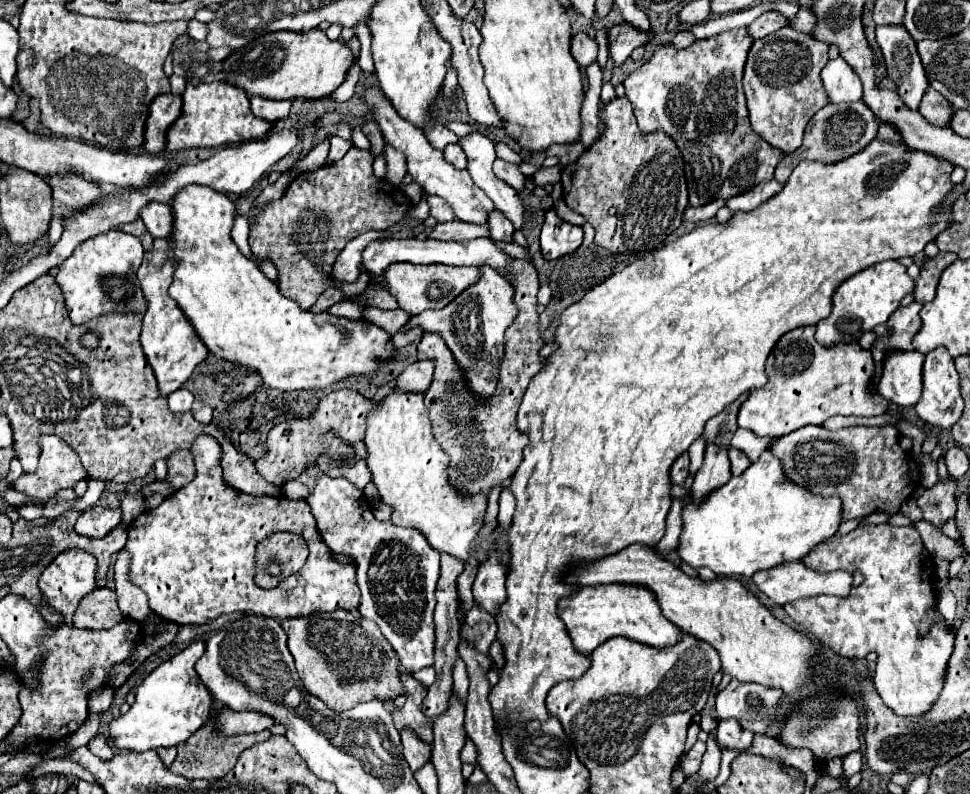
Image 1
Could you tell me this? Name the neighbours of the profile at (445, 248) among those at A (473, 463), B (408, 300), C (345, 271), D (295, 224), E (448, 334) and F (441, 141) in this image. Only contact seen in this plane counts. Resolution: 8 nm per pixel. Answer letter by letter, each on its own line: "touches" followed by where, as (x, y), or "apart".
A: touches (514, 274)
B: touches (424, 264)
C: touches (365, 248)
D: touches (366, 268)
E: touches (498, 274)
F: apart

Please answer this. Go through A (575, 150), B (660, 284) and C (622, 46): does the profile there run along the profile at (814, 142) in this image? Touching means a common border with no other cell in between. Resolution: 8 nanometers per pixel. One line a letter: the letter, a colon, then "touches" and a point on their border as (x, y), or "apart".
A: apart
B: touches (829, 162)
C: apart

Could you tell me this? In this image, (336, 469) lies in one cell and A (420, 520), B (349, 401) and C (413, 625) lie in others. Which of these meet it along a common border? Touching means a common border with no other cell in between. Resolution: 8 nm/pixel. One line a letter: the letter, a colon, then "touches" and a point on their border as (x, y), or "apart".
A: touches (366, 460)
B: touches (336, 436)
C: touches (346, 478)

